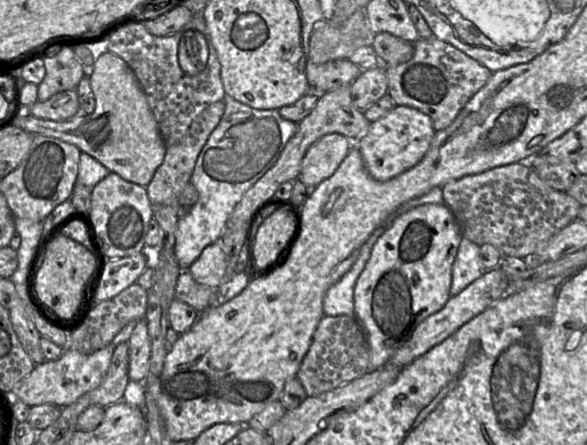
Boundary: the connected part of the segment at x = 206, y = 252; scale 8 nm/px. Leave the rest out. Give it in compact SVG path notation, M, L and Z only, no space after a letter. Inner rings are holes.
M221 241L205 247L200 256L189 267L190 273L198 283L211 288L217 288L221 284L226 269L226 254Z

